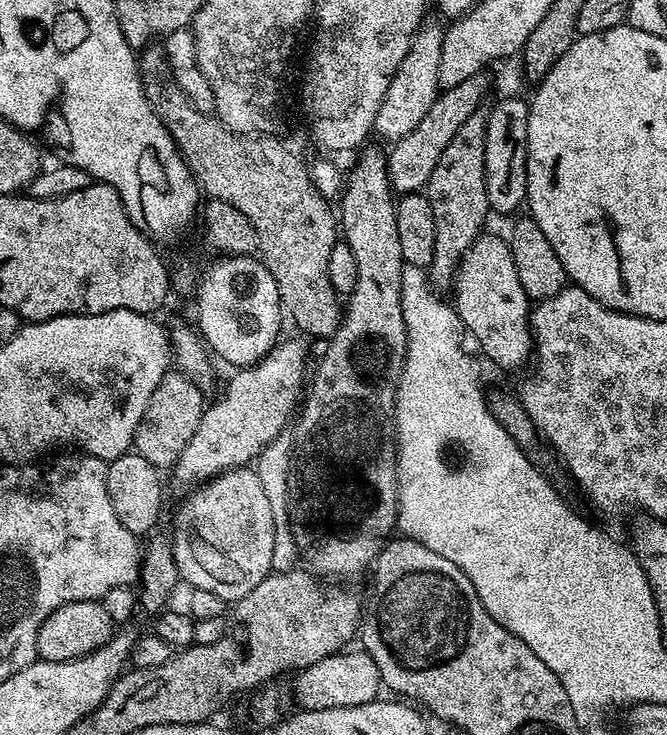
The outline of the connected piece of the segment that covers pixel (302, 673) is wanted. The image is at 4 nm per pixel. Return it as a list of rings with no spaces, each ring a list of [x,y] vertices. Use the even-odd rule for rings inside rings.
[[[338,651],[333,656],[322,658],[322,662],[314,662],[314,666],[306,666],[295,673],[296,700],[300,703],[297,705],[303,711],[362,706],[381,695],[381,665],[377,663],[374,656],[372,661],[372,656],[368,652],[348,651]]]

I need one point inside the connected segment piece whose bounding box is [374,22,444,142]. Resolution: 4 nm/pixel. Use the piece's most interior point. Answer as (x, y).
(416, 84)

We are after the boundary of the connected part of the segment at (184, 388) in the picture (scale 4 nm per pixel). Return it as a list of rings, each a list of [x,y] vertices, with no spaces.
[[[169,370],[158,382],[158,388],[146,406],[146,414],[136,431],[134,450],[146,462],[161,470],[171,469],[180,460],[182,450],[186,450],[186,442],[194,438],[194,430],[202,422],[202,414],[206,407],[205,393],[193,380],[186,378],[178,370]]]

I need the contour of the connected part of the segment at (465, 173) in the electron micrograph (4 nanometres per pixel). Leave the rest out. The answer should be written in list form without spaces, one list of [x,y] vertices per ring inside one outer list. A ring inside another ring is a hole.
[[[478,110],[462,122],[454,138],[450,138],[450,146],[442,150],[442,158],[438,158],[426,185],[426,195],[434,210],[434,256],[427,266],[426,276],[437,289],[451,285],[464,252],[485,231],[484,223],[490,217],[484,161],[487,121],[487,111]]]

